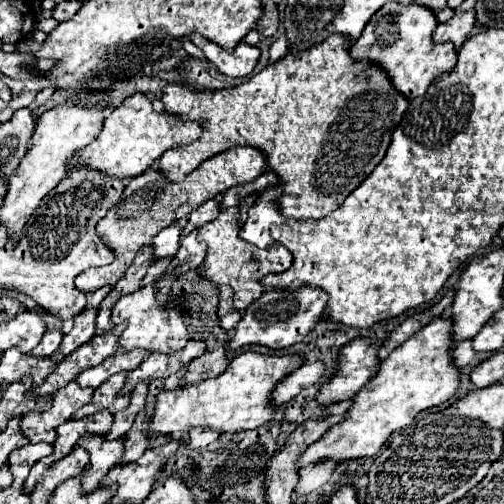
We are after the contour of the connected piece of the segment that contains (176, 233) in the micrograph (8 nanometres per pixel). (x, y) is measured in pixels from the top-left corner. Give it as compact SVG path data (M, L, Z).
M169 225L163 231L159 231L153 239L153 249L155 249L155 259L163 259L163 257L173 257L179 251L179 239L181 239L181 231L183 227L177 225Z

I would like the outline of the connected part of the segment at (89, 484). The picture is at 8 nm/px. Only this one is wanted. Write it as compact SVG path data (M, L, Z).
M85 435L81 437L79 445L89 449L91 453L91 461L89 461L89 469L83 475L83 491L91 493L93 489L99 487L101 477L105 477L105 473L111 471L111 467L115 467L121 457L123 457L123 449L125 449L125 439L113 439L113 441L105 441L105 435Z

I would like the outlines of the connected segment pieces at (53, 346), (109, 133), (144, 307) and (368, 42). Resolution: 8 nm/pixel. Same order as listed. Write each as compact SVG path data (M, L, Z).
M59 329L47 331L47 333L43 335L41 343L31 351L31 355L35 355L35 357L47 357L47 355L53 355L53 353L57 351L61 339L63 339L63 333L61 333Z
M133 93L103 121L101 133L81 149L71 165L89 165L115 177L137 177L171 147L193 143L201 135L201 121L181 121L173 113L157 113L145 93Z
M157 281L151 285L145 285L125 297L121 297L111 313L111 321L113 323L123 323L127 321L125 331L121 333L119 339L119 351L129 351L135 347L143 347L149 351L159 351L159 353L175 353L179 349L185 347L185 343L189 341L189 331L185 327L185 307L183 303L187 303L187 297L175 297L175 305L167 307L157 303Z
M389 3L369 19L361 37L353 45L351 55L357 59L363 57L379 63L393 79L395 89L405 93L407 99L415 99L427 91L427 87L437 75L451 71L457 61L457 49L453 49L449 41L447 43L433 41L433 29L437 25L439 23L435 13L431 9L425 9L425 5Z

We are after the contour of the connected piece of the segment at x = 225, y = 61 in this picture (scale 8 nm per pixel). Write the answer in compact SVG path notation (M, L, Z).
M193 35L189 37L203 53L205 57L225 75L229 77L245 77L253 71L253 67L257 65L259 59L259 49L247 43L239 43L237 49L233 49L233 53L229 53L227 49L221 49L221 45L213 43L213 41L205 41L205 37L201 35Z

